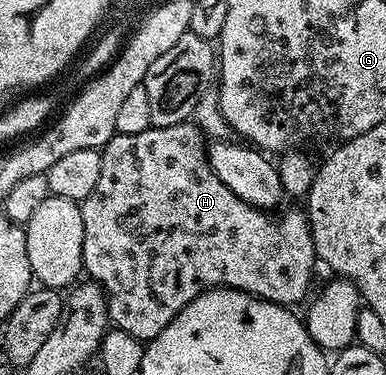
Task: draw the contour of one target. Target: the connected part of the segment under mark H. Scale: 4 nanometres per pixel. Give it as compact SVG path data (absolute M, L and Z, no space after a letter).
M189 121L170 125L169 127L151 126L147 131L137 135L113 135L111 141L100 151L102 157L102 174L98 177L98 185L90 197L86 197L80 203L82 213L82 257L84 258L83 270L91 282L98 283L104 288L108 296L108 317L111 326L117 331L125 331L127 335L132 335L135 339L147 341L158 337L174 317L178 317L180 310L194 297L198 297L204 291L212 291L216 287L229 287L250 293L259 299L265 299L271 303L280 303L286 308L291 308L292 303L296 303L308 291L308 286L312 283L312 270L318 267L314 241L312 240L312 230L308 224L308 216L303 210L288 211L284 215L284 220L279 223L276 219L271 219L267 210L251 207L242 197L234 197L222 181L210 169L208 164L208 149L206 146L206 136L195 122Z

